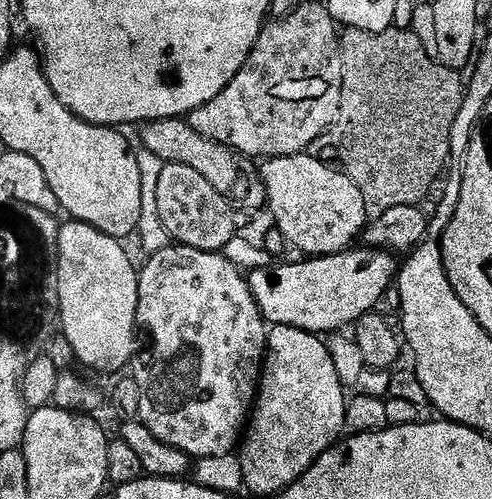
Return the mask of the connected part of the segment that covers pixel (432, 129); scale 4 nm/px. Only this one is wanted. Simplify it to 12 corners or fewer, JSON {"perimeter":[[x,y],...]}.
{"perimeter":[[407,28],[343,33],[326,141],[373,213],[423,205],[466,91]]}

